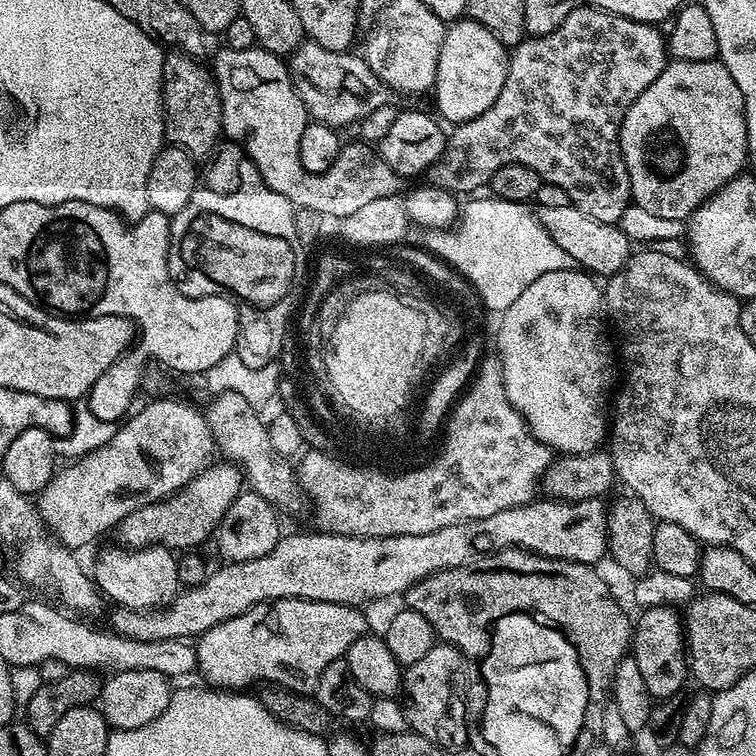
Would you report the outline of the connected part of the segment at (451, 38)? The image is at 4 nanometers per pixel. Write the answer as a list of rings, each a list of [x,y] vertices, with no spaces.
[[[467,18],[449,23],[444,30],[442,50],[438,54],[436,71],[436,108],[441,121],[449,125],[465,124],[470,118],[478,118],[490,106],[494,106],[498,94],[502,94],[502,82],[506,82],[509,49],[505,48],[486,26]]]

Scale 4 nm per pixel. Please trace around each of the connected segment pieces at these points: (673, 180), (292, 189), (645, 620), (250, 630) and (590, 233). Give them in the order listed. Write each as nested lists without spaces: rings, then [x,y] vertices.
[[[673,59],[664,67],[662,74],[658,74],[658,78],[654,78],[654,82],[650,82],[650,86],[646,86],[646,90],[642,90],[642,94],[630,106],[630,110],[620,127],[620,149],[626,162],[626,170],[630,174],[632,199],[637,205],[640,203],[640,208],[644,211],[644,214],[657,216],[658,218],[687,221],[692,211],[703,200],[710,199],[718,189],[726,186],[726,182],[730,182],[736,176],[741,175],[748,164],[744,95],[742,90],[738,90],[738,82],[734,82],[734,78],[730,78],[730,70],[726,70],[726,66],[720,63],[719,59],[703,60],[702,62],[686,62],[685,60]]]
[[[227,46],[221,49],[216,56],[216,68],[214,67],[216,89],[220,92],[222,106],[220,127],[231,143],[244,149],[249,160],[254,162],[258,174],[262,174],[266,186],[270,186],[270,190],[278,190],[278,194],[282,194],[282,198],[286,198],[296,208],[316,210],[323,218],[343,218],[374,202],[374,198],[399,197],[405,191],[405,177],[390,170],[390,166],[386,166],[386,162],[380,157],[379,151],[367,142],[345,143],[330,170],[322,174],[310,174],[310,170],[302,166],[302,158],[298,158],[298,142],[302,139],[302,130],[310,123],[309,114],[294,86],[287,63],[273,52],[259,46],[246,50],[234,50]]]
[[[672,606],[645,608],[639,614],[641,615],[640,621],[637,619],[634,624],[630,652],[638,662],[638,670],[642,673],[642,678],[646,681],[646,690],[650,690],[650,694],[657,701],[664,700],[667,696],[674,695],[683,686],[684,679],[687,681],[690,676],[688,649],[684,638],[684,622],[681,613]]]
[[[273,600],[259,604],[226,622],[218,622],[195,641],[196,666],[209,685],[217,690],[248,690],[259,680],[265,685],[279,685],[299,694],[312,694],[320,681],[322,670],[330,662],[347,657],[354,641],[369,631],[368,620],[359,607],[331,604],[317,600]]]
[[[568,203],[566,206],[539,206],[535,209],[538,222],[570,254],[573,265],[579,266],[583,271],[596,278],[609,278],[620,272],[628,264],[633,255],[634,248],[628,241],[628,236],[623,232],[620,224],[607,224],[598,222],[598,218],[590,218],[590,214],[582,214],[574,205]]]

